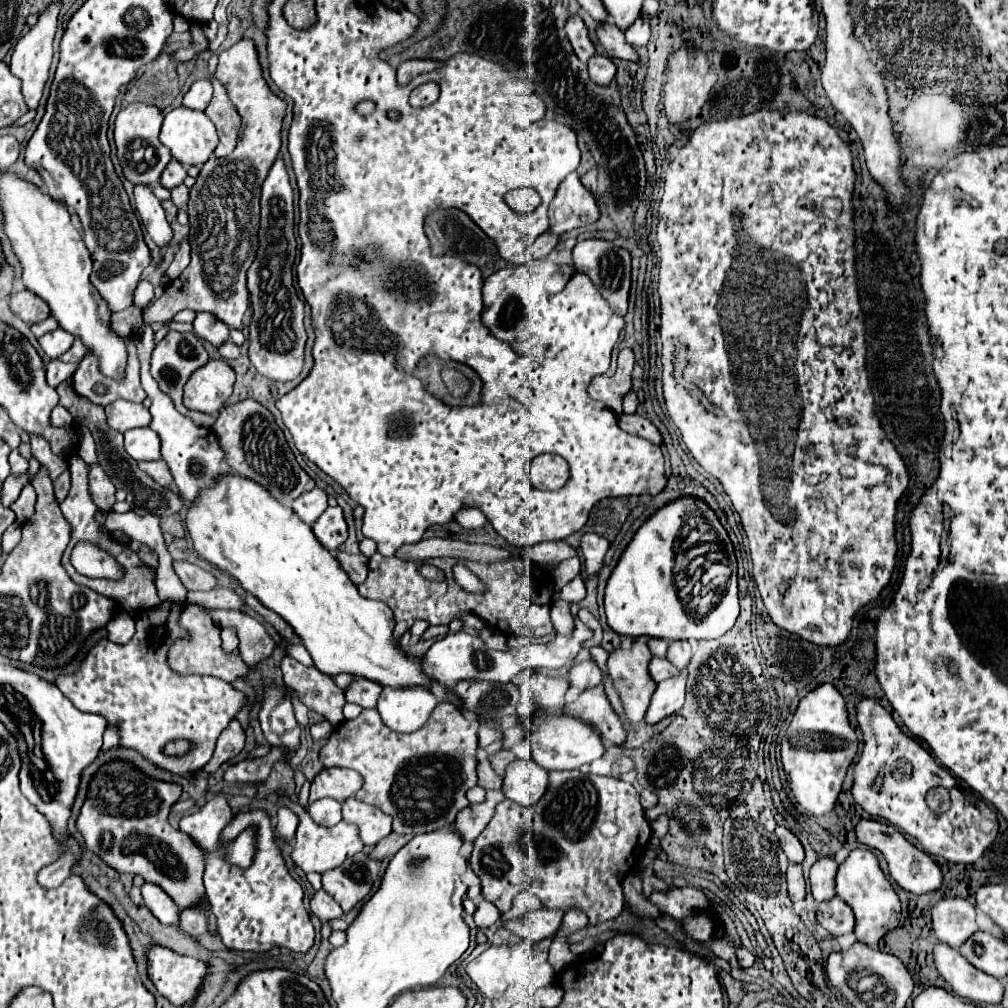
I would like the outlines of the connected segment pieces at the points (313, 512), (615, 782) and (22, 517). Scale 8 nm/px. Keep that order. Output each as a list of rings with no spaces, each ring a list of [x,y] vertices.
[[[315,487],[313,491],[307,491],[301,497],[297,497],[291,507],[299,515],[301,521],[305,521],[307,525],[313,525],[315,519],[319,519],[321,513],[329,507],[327,505],[327,493],[319,487]]]
[[[551,771],[549,787],[535,807],[521,807],[509,799],[497,805],[493,819],[475,839],[469,867],[481,879],[483,897],[491,901],[499,913],[511,909],[511,901],[517,893],[529,891],[537,895],[547,909],[567,911],[569,907],[581,907],[589,923],[595,925],[615,919],[623,911],[623,889],[617,875],[640,858],[651,833],[651,825],[639,803],[639,793],[631,783],[615,777],[583,775],[581,771]]]
[[[27,485],[17,497],[17,501],[11,505],[11,511],[17,515],[19,523],[25,523],[31,517],[31,513],[35,513],[35,501],[37,501],[37,493],[31,485]]]

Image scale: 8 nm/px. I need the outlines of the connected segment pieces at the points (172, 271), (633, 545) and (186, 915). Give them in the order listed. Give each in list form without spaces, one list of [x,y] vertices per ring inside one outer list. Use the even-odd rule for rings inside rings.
[[[184,239],[180,244],[180,248],[175,254],[171,265],[166,271],[166,275],[169,277],[171,281],[177,279],[177,277],[181,275],[181,273],[187,267],[187,265],[189,265],[191,259],[190,251],[191,247],[188,241]]]
[[[681,497],[671,503],[667,503],[663,509],[659,509],[633,537],[633,541],[627,545],[623,551],[617,567],[613,569],[607,589],[605,589],[605,615],[607,615],[607,625],[617,633],[617,635],[627,635],[627,637],[657,637],[657,639],[667,639],[667,641],[681,641],[681,639],[717,639],[725,631],[729,631],[737,617],[739,617],[739,596],[737,582],[737,560],[733,545],[729,541],[727,531],[719,523],[717,515],[703,503],[693,497]],[[699,511],[701,517],[717,531],[719,541],[723,543],[723,549],[729,560],[732,573],[723,595],[723,601],[715,605],[711,613],[707,613],[699,623],[685,613],[677,589],[675,589],[675,575],[673,575],[673,565],[675,565],[675,551],[673,543],[681,533],[681,527],[693,517],[693,513]]]
[[[201,909],[181,911],[179,929],[187,935],[205,935],[207,933],[207,917],[201,913]]]

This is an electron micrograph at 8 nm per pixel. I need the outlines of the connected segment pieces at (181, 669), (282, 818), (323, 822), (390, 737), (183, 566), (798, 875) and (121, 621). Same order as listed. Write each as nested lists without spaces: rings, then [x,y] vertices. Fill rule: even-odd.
[[[189,605],[187,611],[181,615],[181,625],[191,633],[191,639],[178,639],[171,646],[169,663],[177,673],[199,673],[199,675],[215,675],[223,681],[233,683],[239,677],[245,677],[249,673],[249,665],[241,659],[239,649],[225,653],[221,647],[221,629],[211,621],[211,615],[201,605]]]
[[[281,805],[281,807],[279,807],[279,823],[277,823],[277,831],[279,831],[279,835],[281,835],[283,841],[293,839],[295,831],[297,831],[297,823],[299,823],[297,815],[295,815],[289,807]]]
[[[319,799],[309,805],[311,819],[321,827],[333,827],[341,821],[341,803],[335,799]]]
[[[443,701],[435,707],[427,725],[415,733],[395,733],[383,725],[379,713],[375,709],[363,709],[357,719],[343,721],[329,735],[327,743],[319,751],[319,761],[323,767],[347,767],[361,773],[365,779],[363,787],[357,791],[357,799],[379,807],[383,813],[393,817],[393,831],[401,835],[417,835],[435,831],[439,827],[453,825],[455,815],[469,805],[465,793],[477,785],[477,729],[479,721],[467,719],[455,705]]]
[[[175,561],[175,571],[187,587],[187,591],[211,591],[217,585],[215,575],[187,561]]]
[[[789,865],[787,885],[789,885],[789,897],[793,903],[799,903],[805,899],[805,879],[803,879],[801,865]]]
[[[125,609],[115,611],[115,619],[107,623],[107,639],[113,643],[127,643],[135,633],[135,621]]]

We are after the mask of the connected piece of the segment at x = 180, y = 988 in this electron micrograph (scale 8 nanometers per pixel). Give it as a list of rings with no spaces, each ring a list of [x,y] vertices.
[[[157,945],[149,947],[147,957],[149,977],[157,991],[175,1007],[193,1005],[193,1001],[199,997],[205,977],[209,975],[209,965]]]

